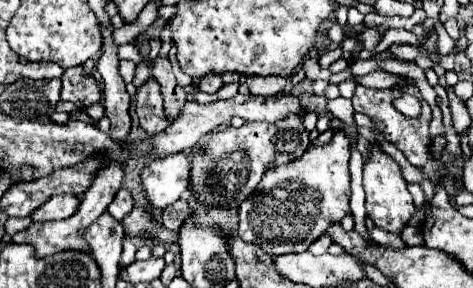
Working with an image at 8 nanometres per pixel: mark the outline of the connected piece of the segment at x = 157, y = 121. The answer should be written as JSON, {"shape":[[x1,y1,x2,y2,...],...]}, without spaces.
{"shape":[[150,77,146,83,142,83,138,87,138,91,136,91,136,113,138,113,142,129,150,135,164,131,170,125,166,121,164,107,162,107,160,85,154,77]]}

